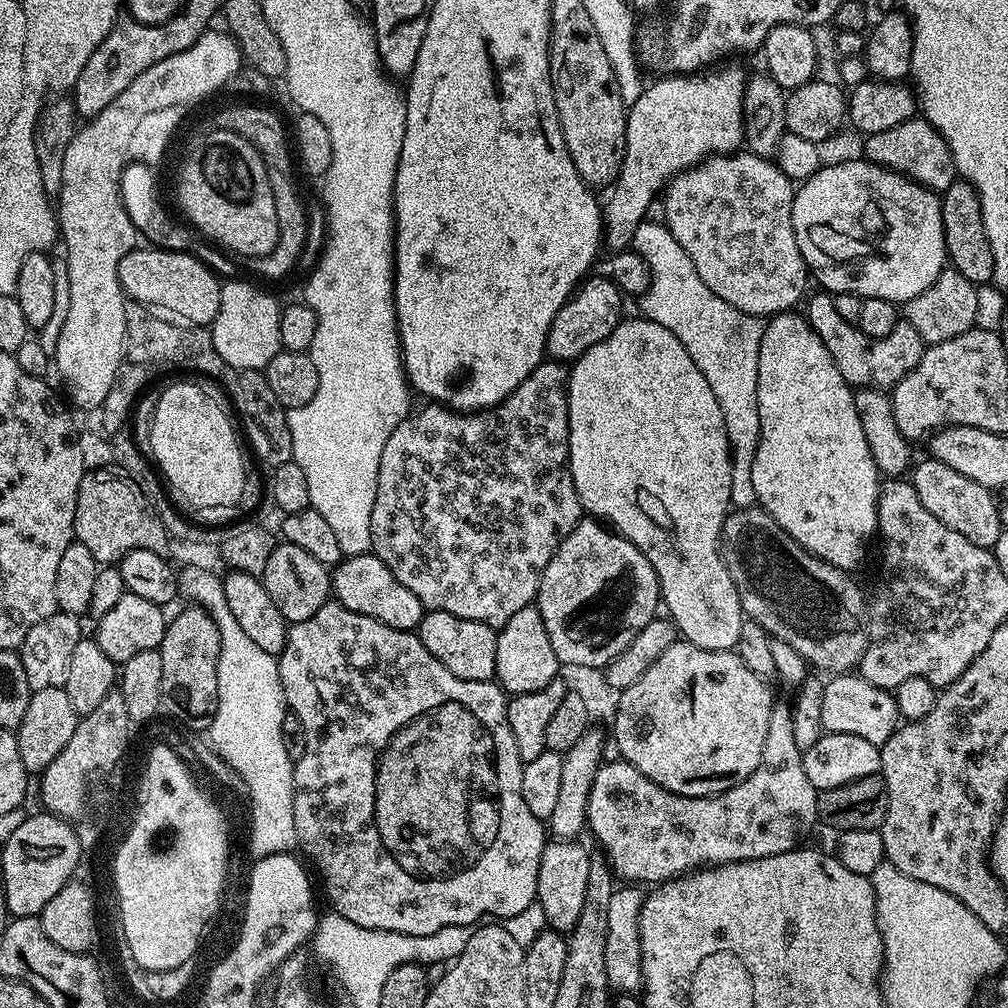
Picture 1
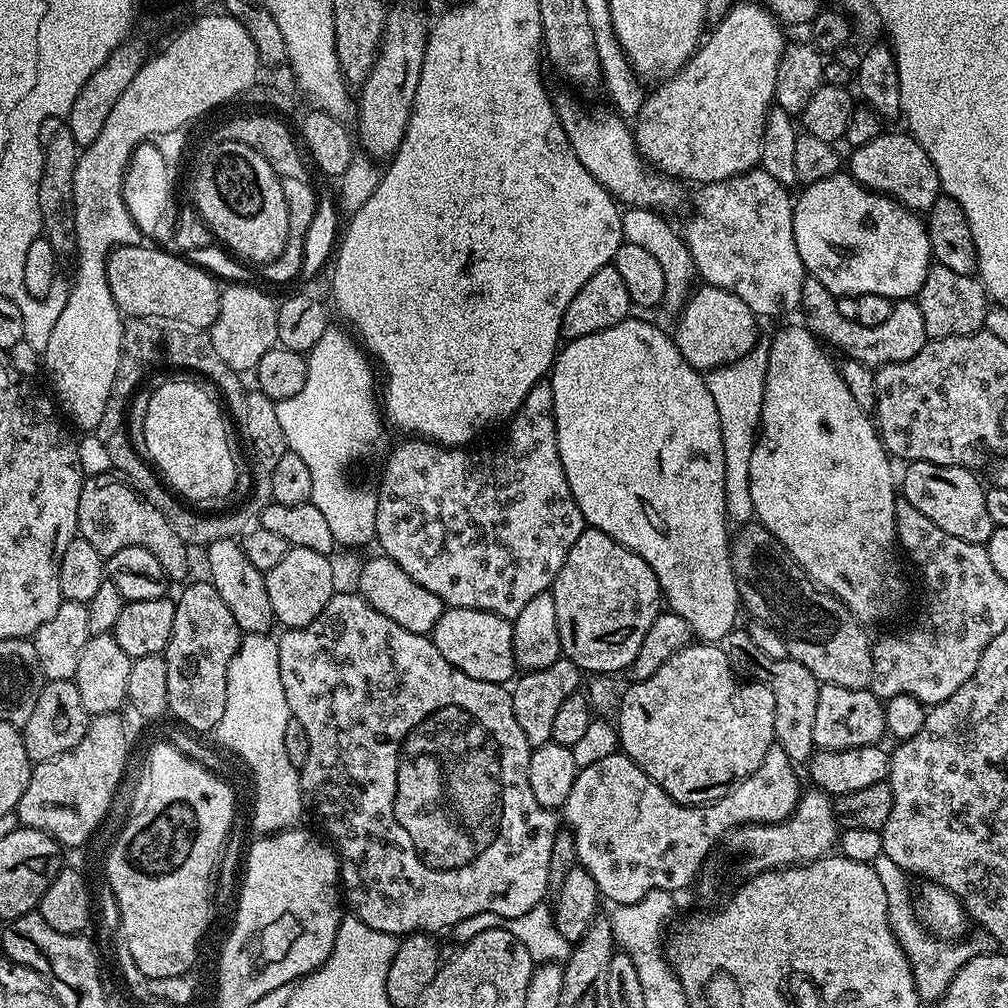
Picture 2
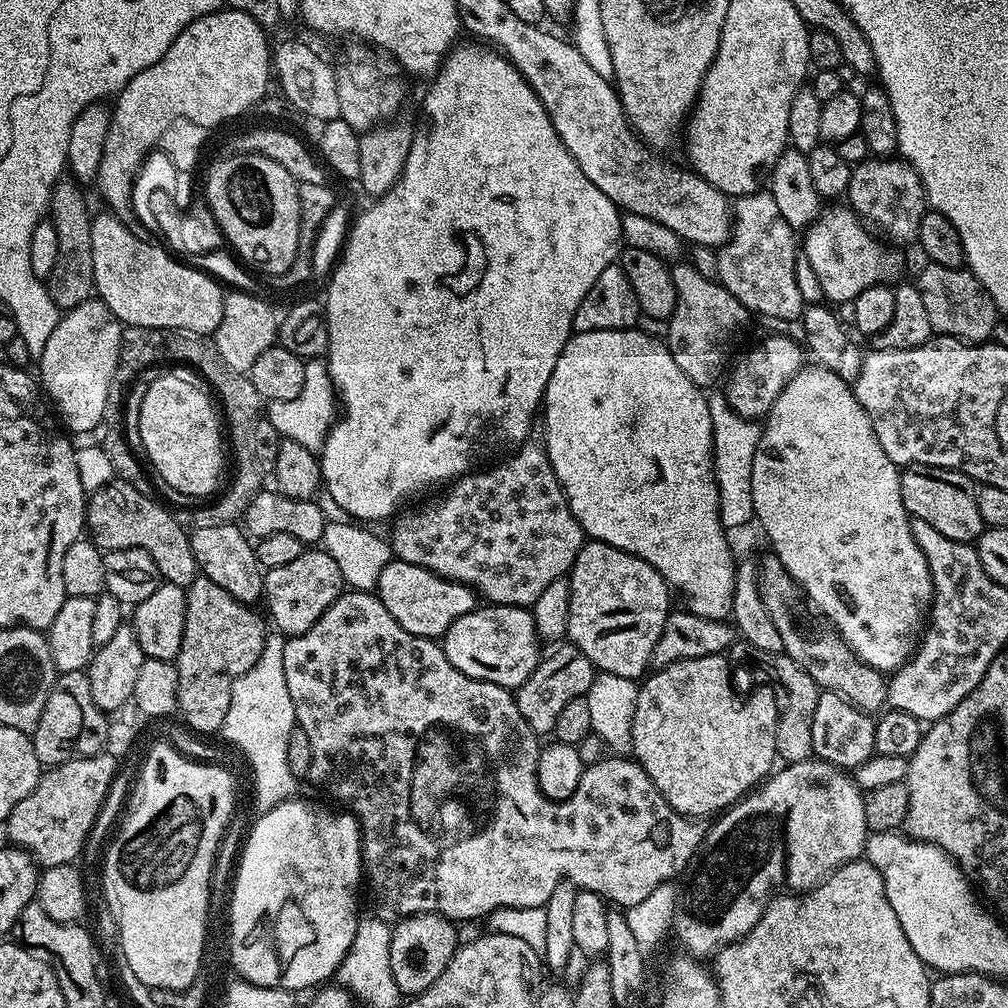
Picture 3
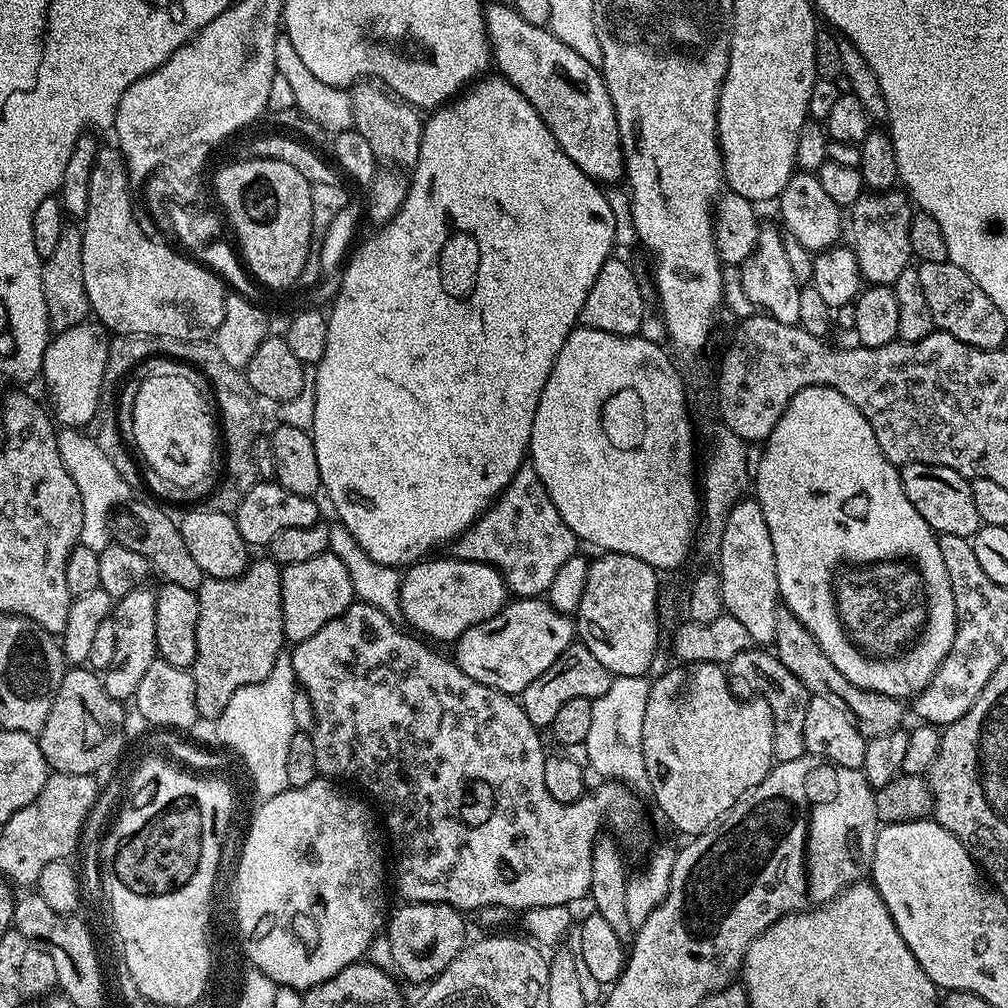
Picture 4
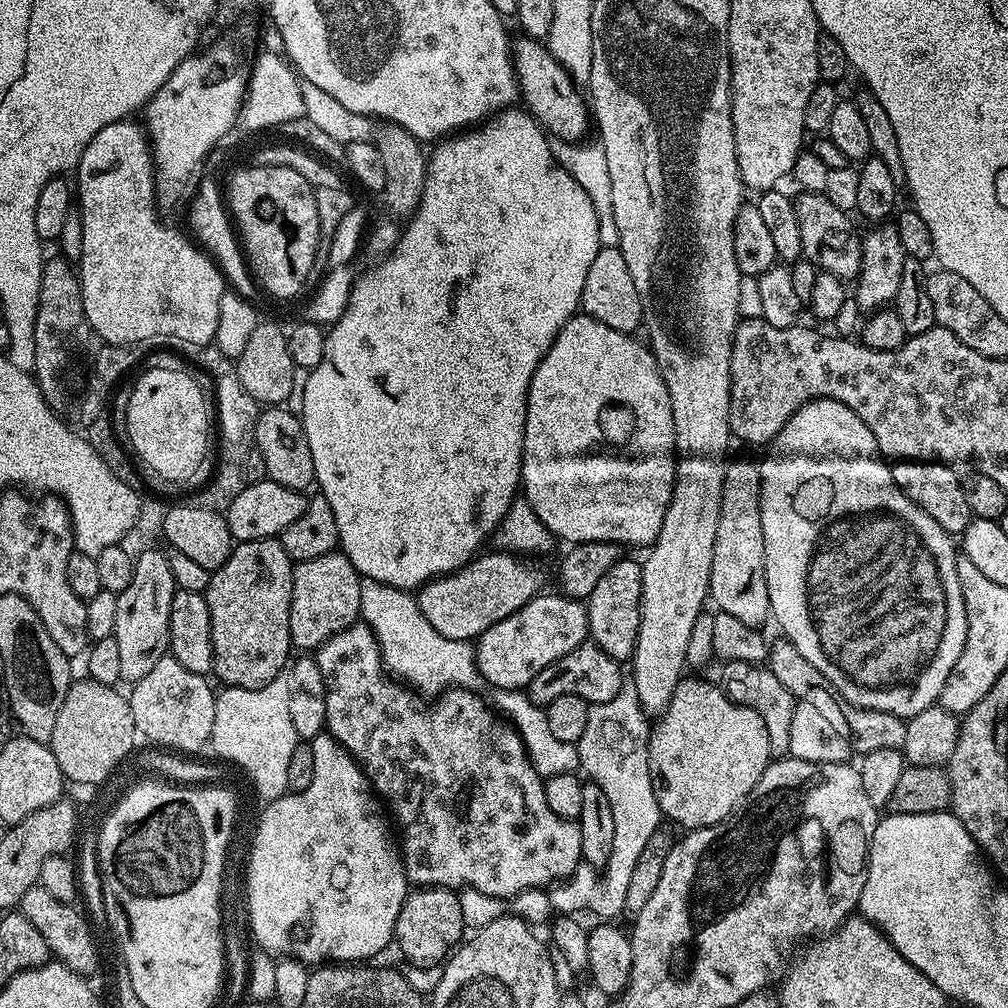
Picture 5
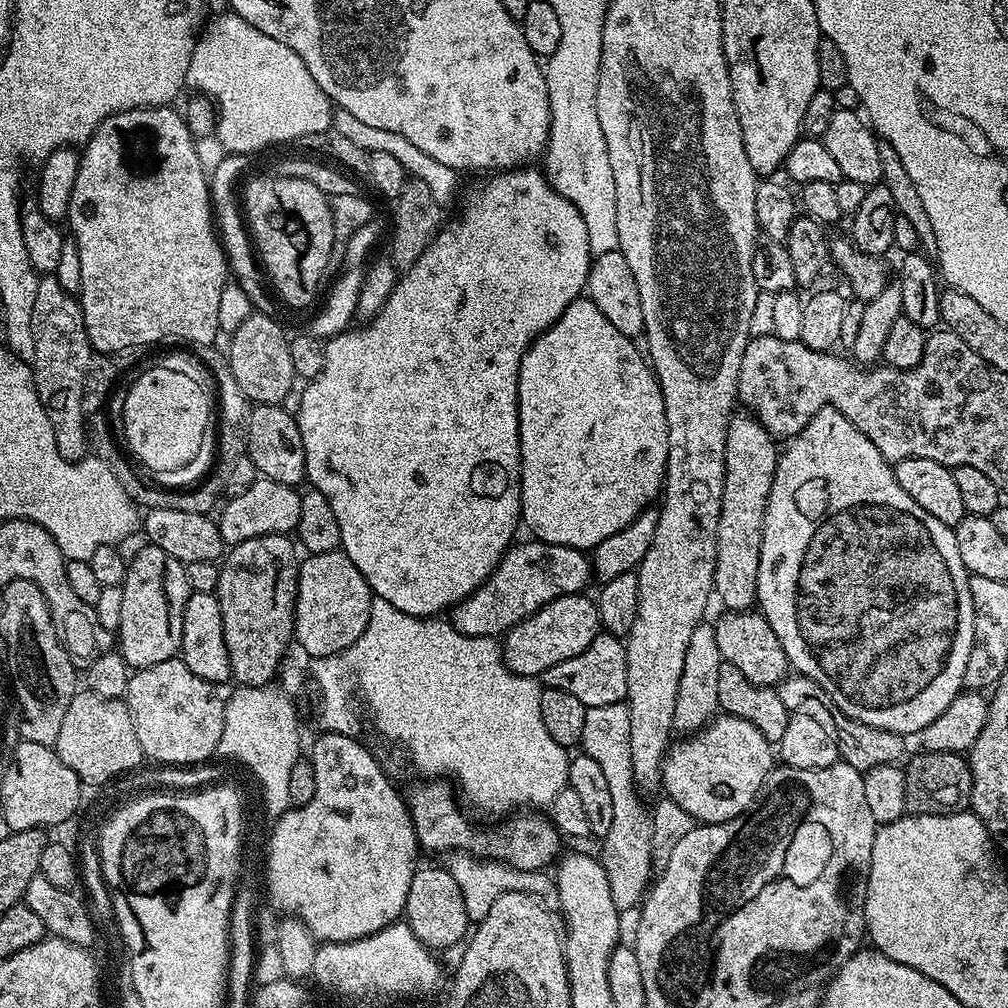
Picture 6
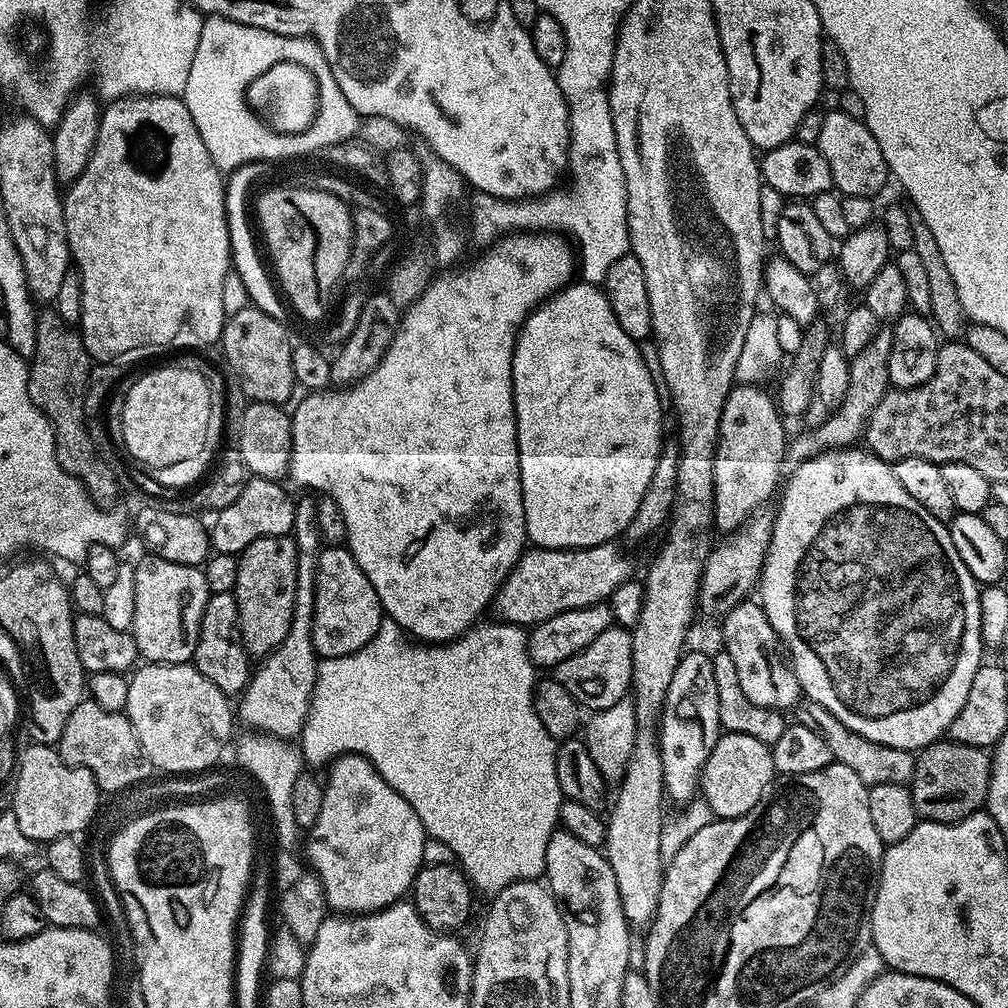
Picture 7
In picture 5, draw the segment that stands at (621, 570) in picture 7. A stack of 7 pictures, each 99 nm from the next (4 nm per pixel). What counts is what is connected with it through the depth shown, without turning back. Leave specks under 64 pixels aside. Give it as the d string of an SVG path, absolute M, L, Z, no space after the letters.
M485 551L479 558L471 560L465 568L459 568L449 576L441 576L419 589L418 603L422 614L426 622L430 622L434 630L438 630L438 634L455 640L475 641L483 632L490 630L494 622L502 622L502 618L510 618L510 614L522 610L522 606L526 606L535 596L545 591L544 572L536 565L539 563L510 552L491 551Z

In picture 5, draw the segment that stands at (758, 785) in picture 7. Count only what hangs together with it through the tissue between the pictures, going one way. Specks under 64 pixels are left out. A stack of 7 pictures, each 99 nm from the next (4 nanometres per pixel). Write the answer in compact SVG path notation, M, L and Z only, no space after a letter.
M681 679L670 702L648 733L649 770L658 806L668 820L673 820L673 825L681 824L684 830L709 828L728 819L747 801L750 790L754 790L758 778L762 778L773 759L770 742L766 738L766 722L762 722L754 710L733 702L723 687L715 683L688 679Z

